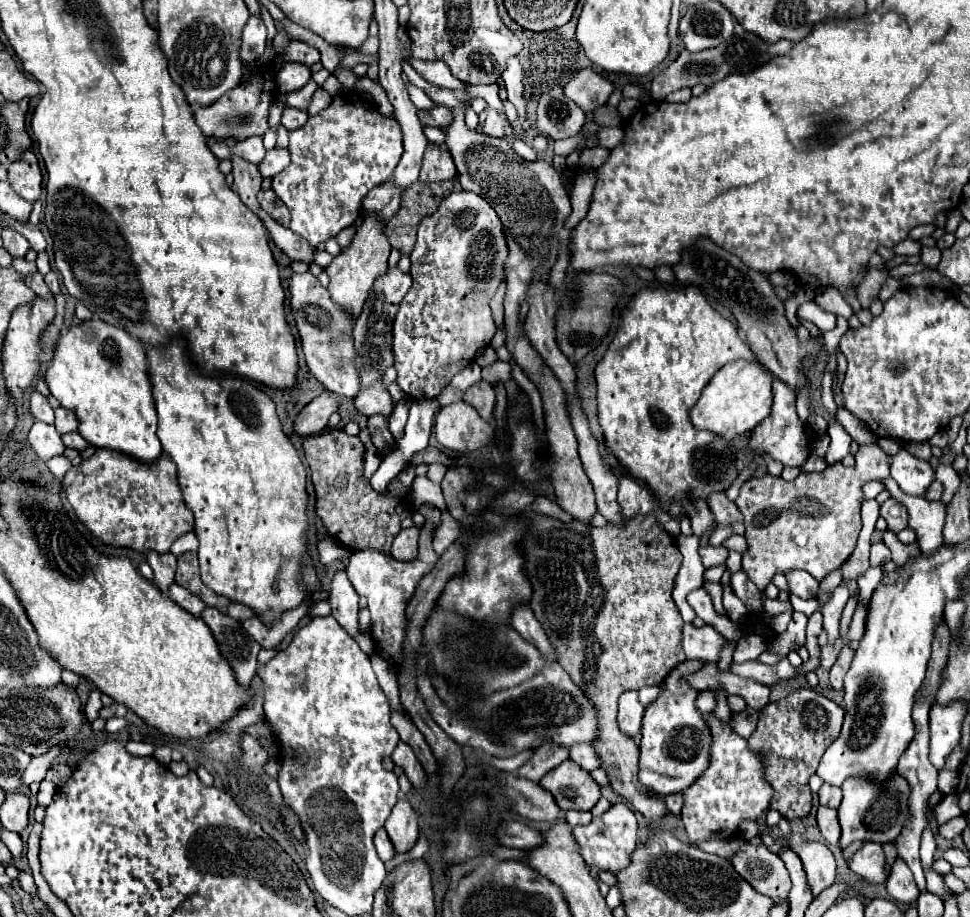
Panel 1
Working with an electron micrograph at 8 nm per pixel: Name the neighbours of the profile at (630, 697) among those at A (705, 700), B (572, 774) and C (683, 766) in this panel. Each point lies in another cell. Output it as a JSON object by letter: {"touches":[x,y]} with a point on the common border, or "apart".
{"A":"apart","B":"apart","C":{"touches":[641,724]}}

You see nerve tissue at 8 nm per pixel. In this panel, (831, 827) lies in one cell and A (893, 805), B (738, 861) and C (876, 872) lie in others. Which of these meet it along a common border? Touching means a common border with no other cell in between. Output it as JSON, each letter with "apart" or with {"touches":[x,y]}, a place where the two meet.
{"A":{"touches":[840,827]},"B":"apart","C":"apart"}

